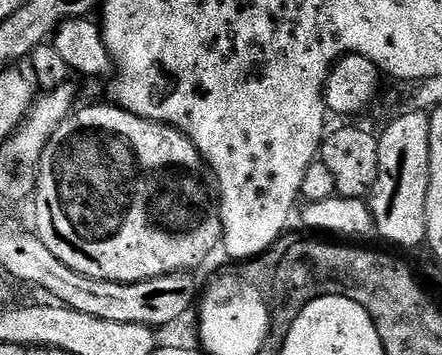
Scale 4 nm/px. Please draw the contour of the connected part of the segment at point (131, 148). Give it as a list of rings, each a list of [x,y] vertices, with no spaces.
[[[112,105],[85,106],[82,110],[80,107],[58,126],[49,143],[43,148],[43,156],[37,169],[37,189],[35,191],[35,203],[37,202],[35,232],[39,240],[43,240],[43,244],[51,248],[51,253],[59,256],[59,260],[63,260],[67,268],[83,276],[91,276],[99,280],[142,282],[164,274],[196,271],[196,266],[203,265],[208,260],[209,253],[215,248],[218,249],[221,241],[221,215],[215,205],[214,195],[213,198],[209,195],[211,178],[207,173],[205,161],[193,142],[185,134],[180,134],[173,126],[164,126],[162,122],[151,122],[121,109],[120,105]]]

